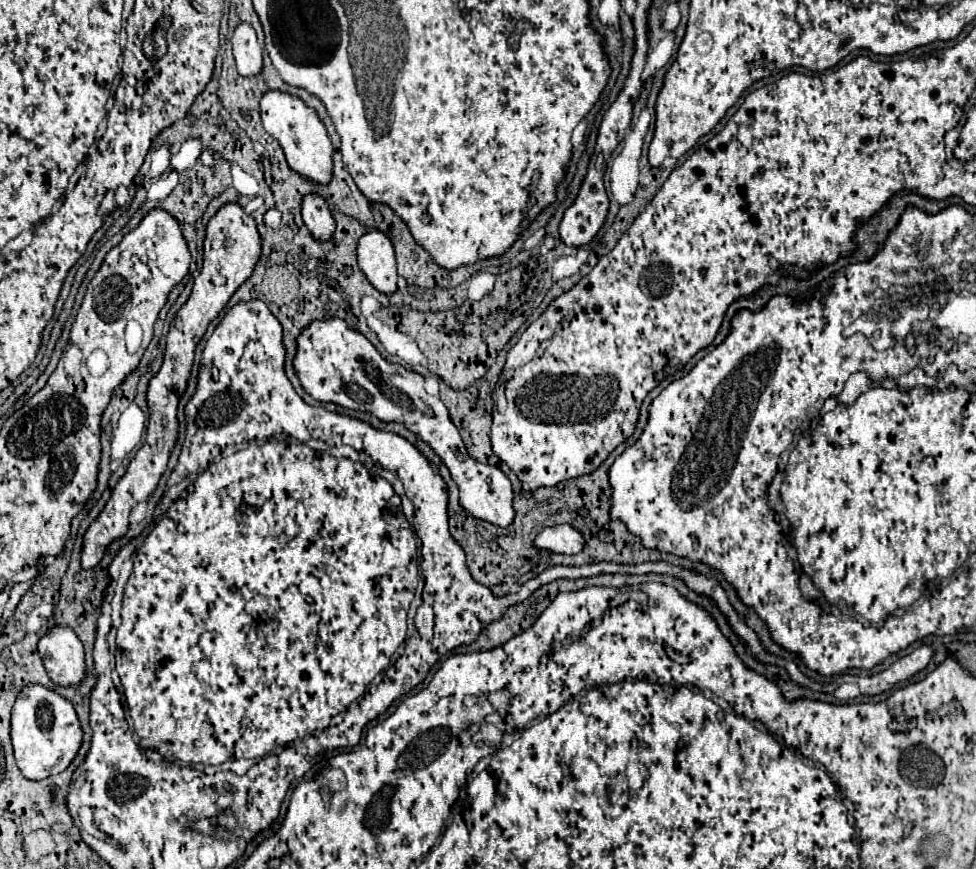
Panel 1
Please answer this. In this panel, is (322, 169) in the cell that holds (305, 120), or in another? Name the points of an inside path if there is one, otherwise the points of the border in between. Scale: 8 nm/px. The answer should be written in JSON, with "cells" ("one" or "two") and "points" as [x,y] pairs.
{"cells":"one","points":[[308,145]]}

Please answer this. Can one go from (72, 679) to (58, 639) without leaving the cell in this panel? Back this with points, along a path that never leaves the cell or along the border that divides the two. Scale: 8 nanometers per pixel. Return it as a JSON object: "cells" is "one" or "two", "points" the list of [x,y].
{"cells":"one","points":[[63,659]]}

